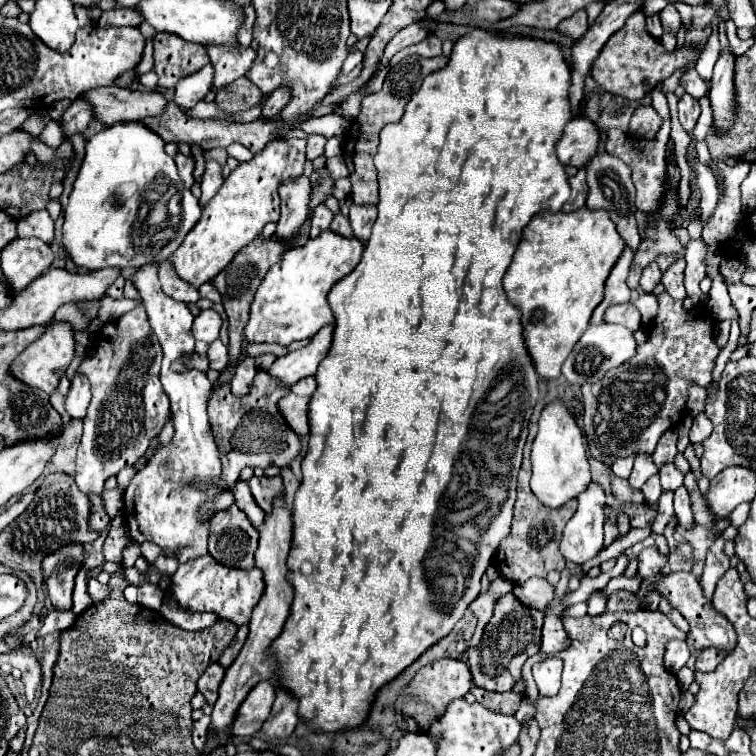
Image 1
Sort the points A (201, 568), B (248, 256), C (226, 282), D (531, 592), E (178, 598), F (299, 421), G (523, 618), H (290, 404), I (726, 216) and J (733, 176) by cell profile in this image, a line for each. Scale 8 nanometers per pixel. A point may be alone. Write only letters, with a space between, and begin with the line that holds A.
A E
B C
D
F H
G
I J

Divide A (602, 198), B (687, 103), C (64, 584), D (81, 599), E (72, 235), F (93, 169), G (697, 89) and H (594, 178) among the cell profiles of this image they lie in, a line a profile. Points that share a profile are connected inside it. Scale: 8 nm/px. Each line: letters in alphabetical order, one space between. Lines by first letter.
A H
B
C
D
E F
G

